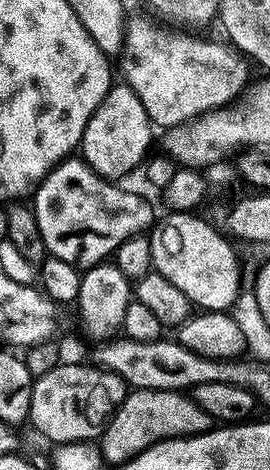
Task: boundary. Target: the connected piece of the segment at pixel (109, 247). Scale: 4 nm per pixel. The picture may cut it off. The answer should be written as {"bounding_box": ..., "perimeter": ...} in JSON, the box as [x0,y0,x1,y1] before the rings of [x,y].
{"bounding_box":[32,159,156,270],"perimeter":[[[72,159],[59,160],[46,173],[33,193],[32,209],[47,253],[85,270],[113,257],[128,236],[149,229],[156,215],[144,197],[97,176],[85,160]]]}

